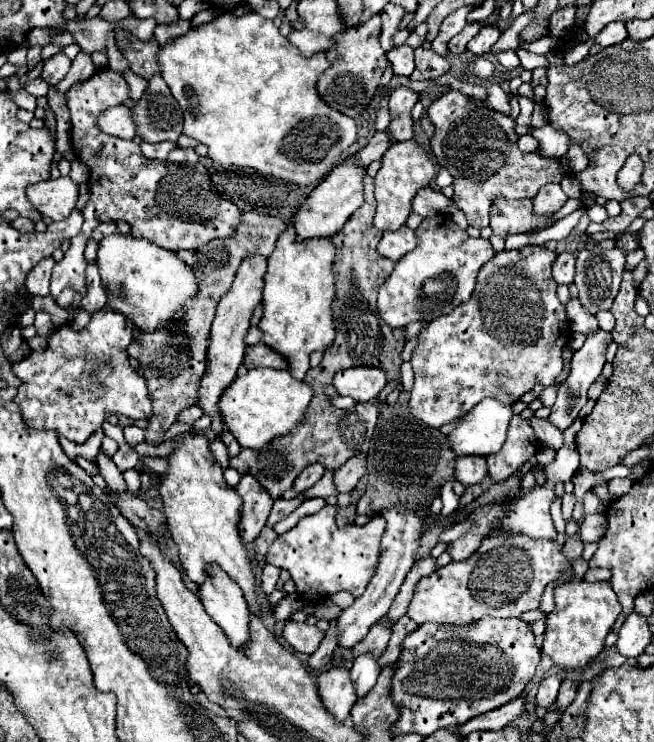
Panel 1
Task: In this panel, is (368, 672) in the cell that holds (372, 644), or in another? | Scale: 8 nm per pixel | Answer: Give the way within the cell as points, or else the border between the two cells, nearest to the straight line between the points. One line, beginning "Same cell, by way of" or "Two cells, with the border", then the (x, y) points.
Two cells, with the border (353, 660), (356, 660), (357, 656), (360, 656), (365, 652), (368, 652), (370, 655), (375, 656), (377, 660)

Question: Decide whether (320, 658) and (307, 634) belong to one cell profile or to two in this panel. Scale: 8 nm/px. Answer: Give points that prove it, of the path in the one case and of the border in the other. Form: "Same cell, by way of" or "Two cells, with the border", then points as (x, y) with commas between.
Two cells, with the border (305, 658), (312, 655), (318, 649), (322, 639), (325, 637), (325, 632)

